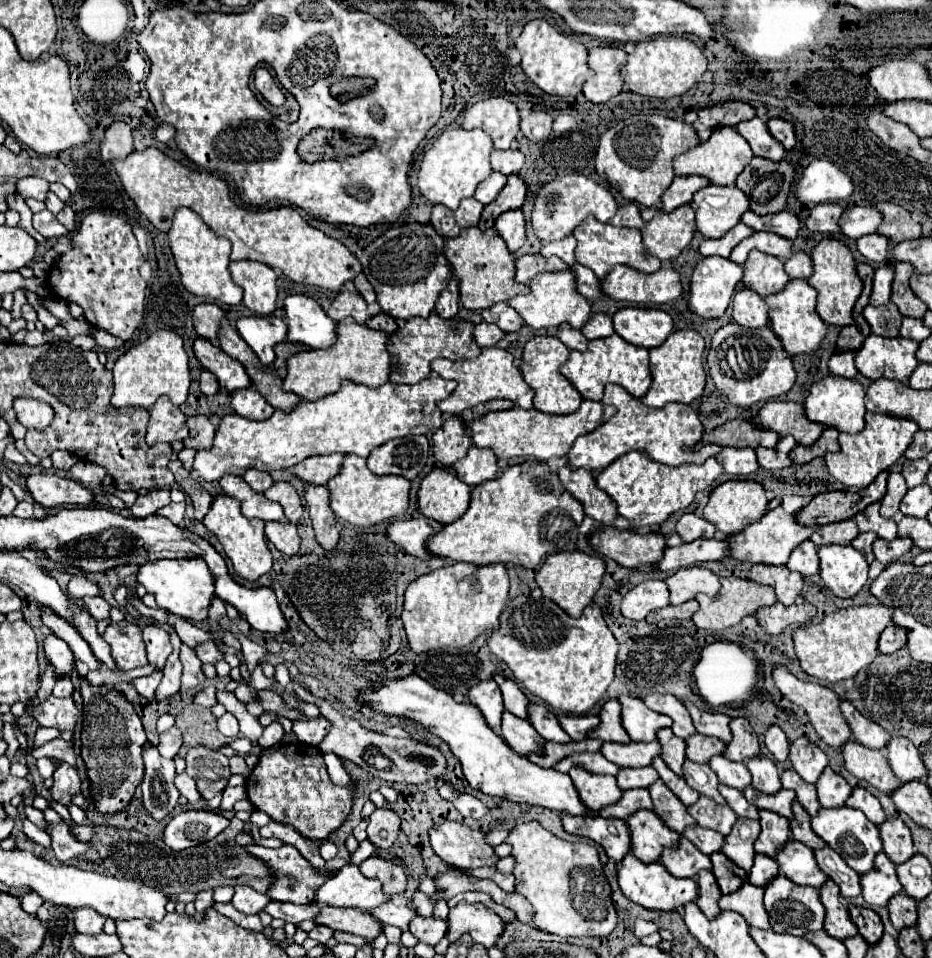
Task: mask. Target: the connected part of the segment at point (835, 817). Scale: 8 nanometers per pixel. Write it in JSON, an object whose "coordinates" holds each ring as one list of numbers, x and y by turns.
{"coordinates":[[837,807,837,809,819,809,819,813,811,819,811,827,813,831,817,831,817,835,829,843,829,847,833,851,837,851,841,855,841,859,855,869,859,875,863,875,865,871,871,871,873,867,873,859,877,857,879,851,883,851,883,843,881,843,881,833,877,829,877,825,873,825,861,811,857,809,849,809,849,807]]}

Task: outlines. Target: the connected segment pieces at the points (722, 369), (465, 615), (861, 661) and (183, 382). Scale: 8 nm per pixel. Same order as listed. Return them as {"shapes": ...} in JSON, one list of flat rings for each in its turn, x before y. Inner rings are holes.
{"shapes":[[[727,323,713,335,711,349,707,355,707,367,715,387,727,395,737,407,751,407,759,401,775,399,787,393,795,383,795,369,781,347,777,335,769,329,751,329,737,323]],[[455,563,417,577,405,591,401,621,409,647,425,653,441,647,465,647,481,633,499,627,499,615,507,605,509,577,503,565,473,567,471,563]],[[853,605,853,607,839,609,831,615,827,615,817,625,797,627,793,631,793,643,795,643,795,653,799,657,801,669,807,675,817,677,825,683,837,683,837,681,857,675,859,669,873,663,873,659,877,657,879,651,889,655,889,653,895,653,897,649,905,647,907,631,903,627,897,627,891,623,893,623,893,611,889,611,889,607],[877,643,879,643,879,651,877,651]],[[155,331,143,343,131,347,123,353,113,365,115,393,111,397,113,407,145,407,151,409,157,397,169,395,173,405,181,405,187,399,189,391,189,365,187,353,183,349,183,339,175,331]]]}

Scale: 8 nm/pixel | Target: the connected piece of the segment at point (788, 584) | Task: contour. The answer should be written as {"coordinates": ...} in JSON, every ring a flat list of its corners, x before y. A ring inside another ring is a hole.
{"coordinates":[[757,563,751,567,751,579,775,587,777,599,783,605,793,605,803,589,803,577,789,571,785,565,765,565]]}

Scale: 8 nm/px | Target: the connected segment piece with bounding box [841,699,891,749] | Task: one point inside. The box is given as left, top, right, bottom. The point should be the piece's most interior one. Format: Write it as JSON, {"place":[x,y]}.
{"place":[866,732]}

